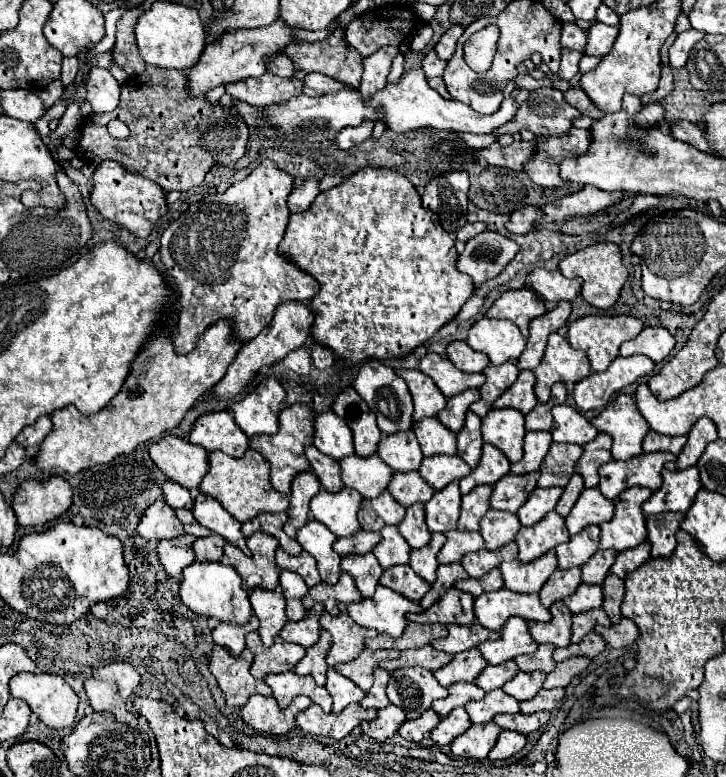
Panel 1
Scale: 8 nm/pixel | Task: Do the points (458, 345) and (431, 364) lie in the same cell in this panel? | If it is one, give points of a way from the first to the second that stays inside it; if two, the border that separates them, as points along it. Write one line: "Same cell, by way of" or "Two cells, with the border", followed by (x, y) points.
Two cells, with the border (446, 355), (446, 357), (448, 357), (448, 359), (459, 370), (462, 370), (463, 372), (483, 373)

